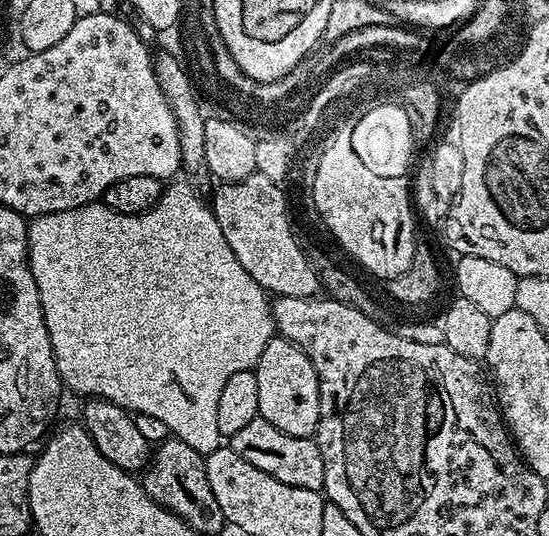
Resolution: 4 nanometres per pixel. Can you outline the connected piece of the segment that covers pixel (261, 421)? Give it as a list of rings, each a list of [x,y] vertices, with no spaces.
[[[255,417],[253,423],[241,427],[237,435],[230,437],[229,448],[237,451],[241,459],[253,463],[253,467],[261,467],[261,471],[273,475],[273,479],[281,479],[281,483],[317,490],[322,490],[325,483],[325,463],[321,459],[318,443],[310,437],[285,435],[285,431],[273,427],[273,423],[263,417]]]

